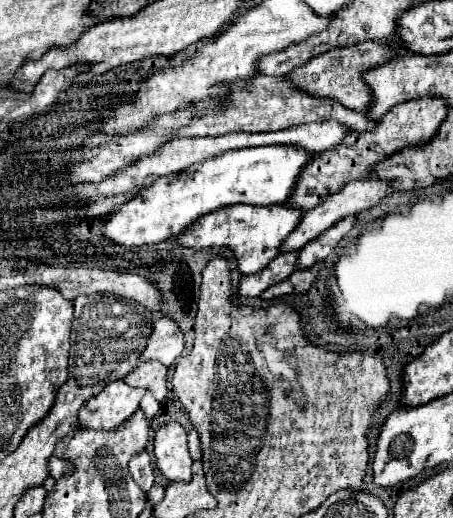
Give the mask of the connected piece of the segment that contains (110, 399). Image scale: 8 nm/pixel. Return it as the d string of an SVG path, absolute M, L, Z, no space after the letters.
M123 380L109 382L79 410L79 426L91 430L113 430L139 408L143 394L143 388L131 388Z

